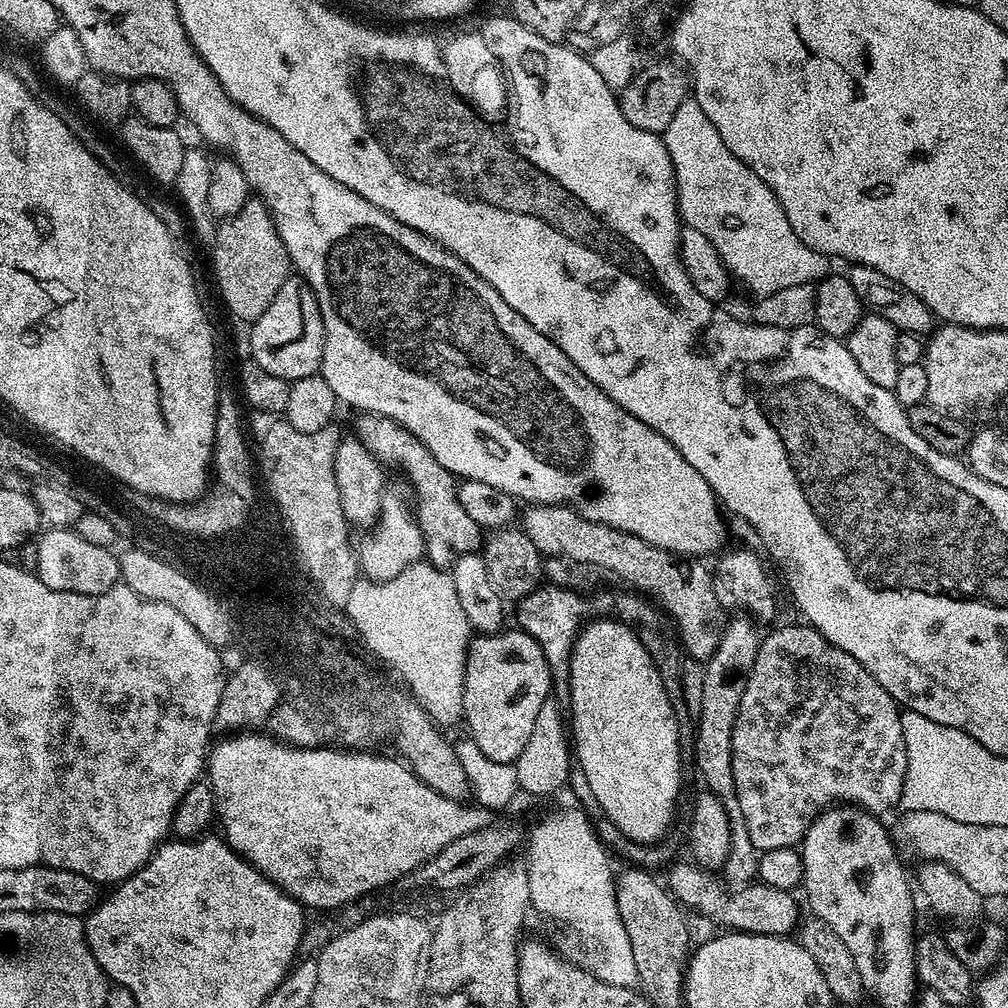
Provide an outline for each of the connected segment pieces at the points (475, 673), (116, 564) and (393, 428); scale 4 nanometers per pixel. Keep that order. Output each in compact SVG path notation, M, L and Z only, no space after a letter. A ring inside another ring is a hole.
M523 630L508 631L480 634L469 643L462 702L464 703L463 723L468 724L467 731L478 744L478 749L494 762L511 764L519 758L522 750L526 750L526 742L530 739L534 718L538 718L538 710L542 710L542 702L550 699L552 675L538 642L534 642L534 638L530 638L530 634L526 634Z
M49 527L47 531L44 537L41 535L37 539L38 564L35 573L42 582L46 582L46 586L50 586L50 590L66 590L74 594L93 596L115 588L121 583L120 561L115 555L111 556L112 552L109 549L86 542L76 531L69 530L67 527Z
M360 414L355 418L355 435L380 459L381 464L393 464L394 467L401 468L405 478L412 483L412 492L416 495L414 515L416 524L424 535L424 556L427 563L433 564L435 568L448 570L462 554L477 551L482 544L482 530L476 525L474 518L470 518L470 514L462 510L462 502L458 502L457 477L447 472L438 458L434 458L434 454L426 450L424 443L398 422L371 414Z

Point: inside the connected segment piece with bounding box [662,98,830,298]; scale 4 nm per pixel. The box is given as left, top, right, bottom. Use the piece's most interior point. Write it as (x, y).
(718, 195)

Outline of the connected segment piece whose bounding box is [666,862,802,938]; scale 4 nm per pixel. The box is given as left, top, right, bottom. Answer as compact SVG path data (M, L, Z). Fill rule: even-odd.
M673 863L667 869L668 880L666 879L666 887L677 901L685 909L693 908L696 912L701 912L704 916L709 916L716 924L725 924L725 929L734 932L749 932L750 934L762 934L763 936L783 936L791 937L797 931L798 925L801 923L800 908L796 905L795 895L786 890L778 890L774 886L766 886L759 882L748 882L743 886L736 886L733 892L728 892L729 885L725 883L719 875L713 874L711 871L705 870L695 863L688 864Z

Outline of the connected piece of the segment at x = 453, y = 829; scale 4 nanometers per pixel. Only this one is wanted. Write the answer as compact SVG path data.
M232 734L227 738L211 745L206 757L206 772L210 777L212 793L216 799L216 815L218 824L224 827L222 831L223 839L233 848L233 850L249 860L256 869L271 880L280 891L288 896L293 896L296 901L304 905L305 909L324 908L320 910L335 910L343 908L352 900L361 900L363 896L371 896L379 893L379 888L395 885L398 878L410 874L416 868L420 868L442 846L450 846L454 838L462 838L462 834L470 834L479 828L486 828L494 823L493 809L488 807L473 806L467 808L467 803L451 800L442 794L438 794L426 782L422 782L416 777L416 773L408 767L407 763L399 759L391 760L388 756L374 756L371 751L347 751L337 750L332 746L319 748L293 748L292 745L283 743L271 735L256 736L260 734Z

